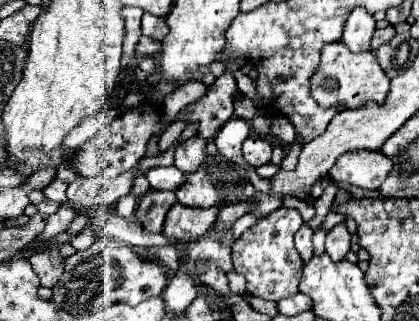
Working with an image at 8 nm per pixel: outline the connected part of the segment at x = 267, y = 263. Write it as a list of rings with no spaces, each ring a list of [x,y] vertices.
[[[278,208],[264,216],[258,224],[248,228],[232,246],[234,270],[246,278],[246,292],[264,300],[278,302],[284,296],[294,296],[298,292],[298,282],[302,278],[304,262],[298,258],[294,248],[294,234],[304,224],[302,216],[294,208]]]

